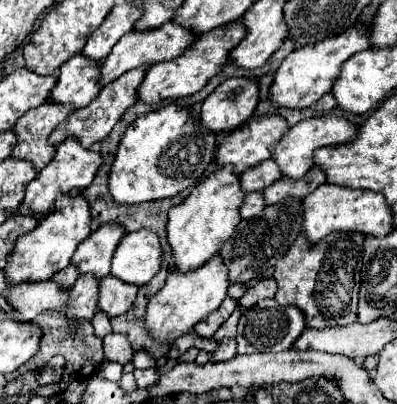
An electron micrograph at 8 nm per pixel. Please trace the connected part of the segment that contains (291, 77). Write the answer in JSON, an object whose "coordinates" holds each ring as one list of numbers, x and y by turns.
{"coordinates":[[348,29,342,35,324,39,316,43,314,47,302,47,292,51,278,67,274,73,274,81,270,85,270,95,268,101,274,109,286,107,286,109,308,109,312,103,316,103,322,95,326,95,340,71,340,65,352,57,354,53,368,49,368,33,364,29]]}

